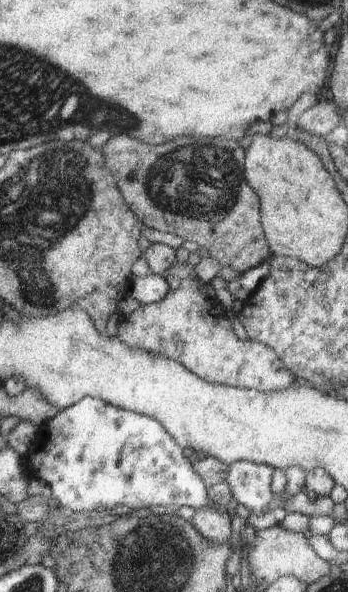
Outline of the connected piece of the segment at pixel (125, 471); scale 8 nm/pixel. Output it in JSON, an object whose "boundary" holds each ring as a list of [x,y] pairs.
{"boundary":[[[86,397],[62,410],[48,426],[48,433],[40,439],[36,455],[31,454],[29,459],[34,463],[36,477],[50,485],[53,498],[64,511],[88,513],[126,505],[132,511],[161,506],[173,512],[176,507],[183,506],[194,510],[218,506],[208,499],[206,488],[192,470],[190,461],[182,455],[182,449],[154,419],[114,407],[102,399]]]}

